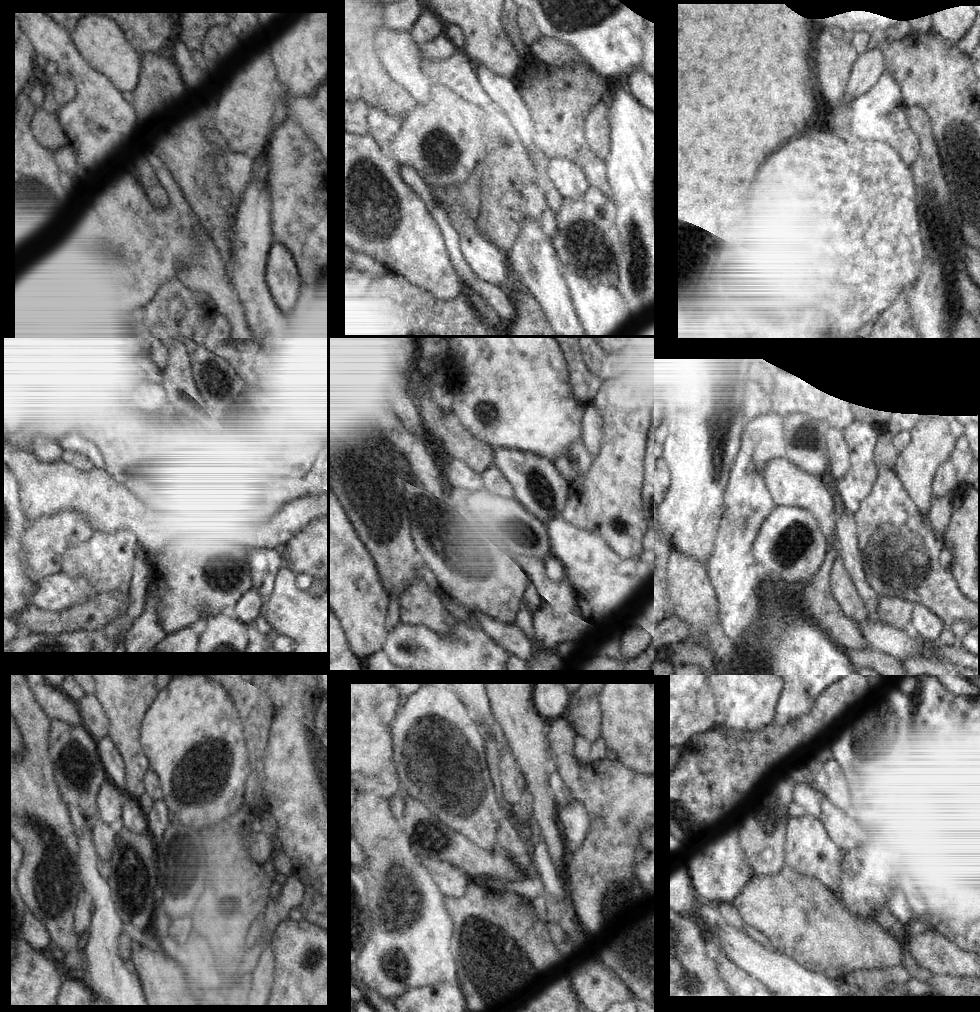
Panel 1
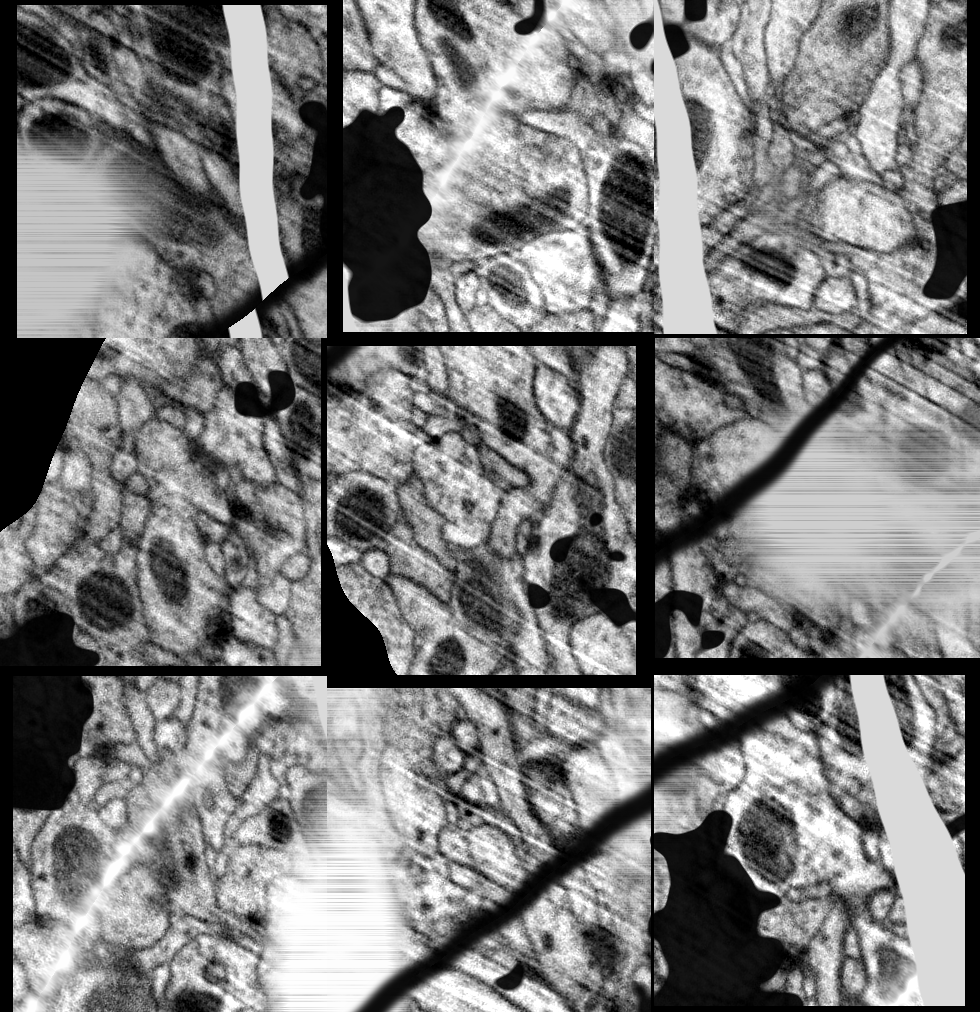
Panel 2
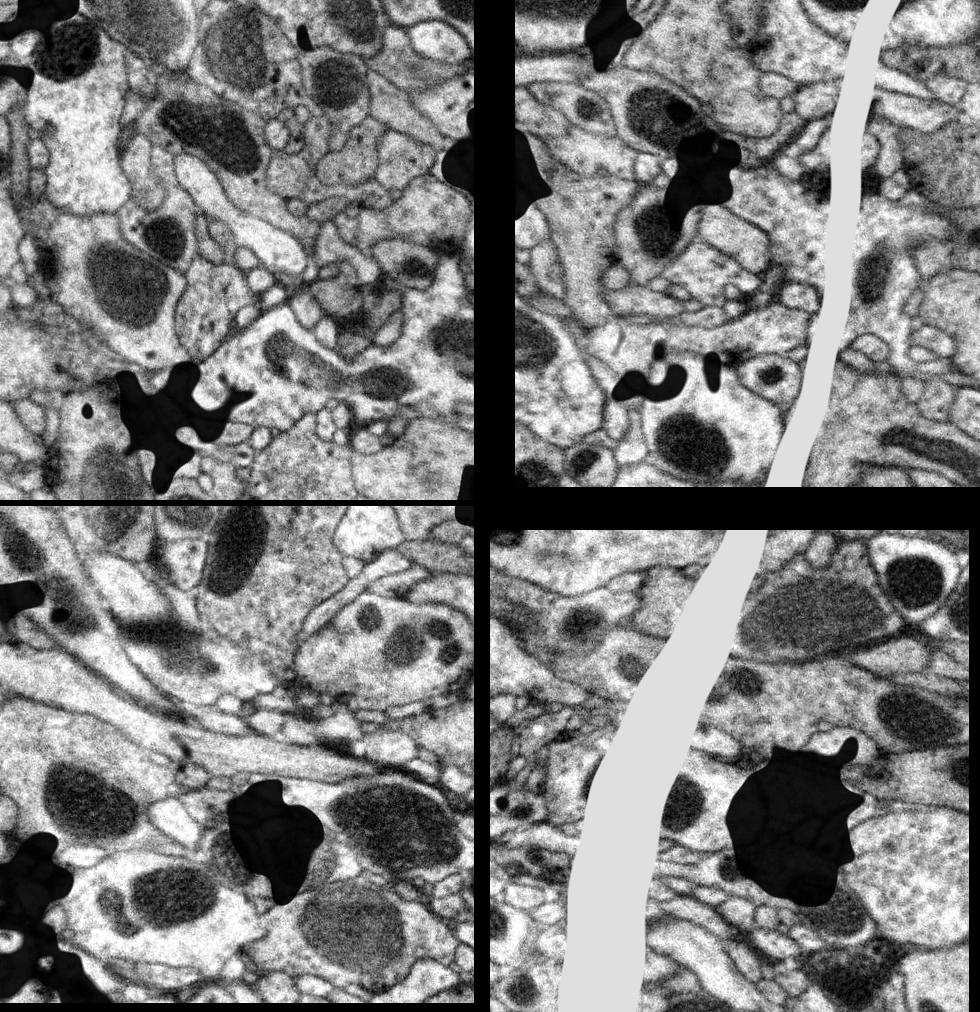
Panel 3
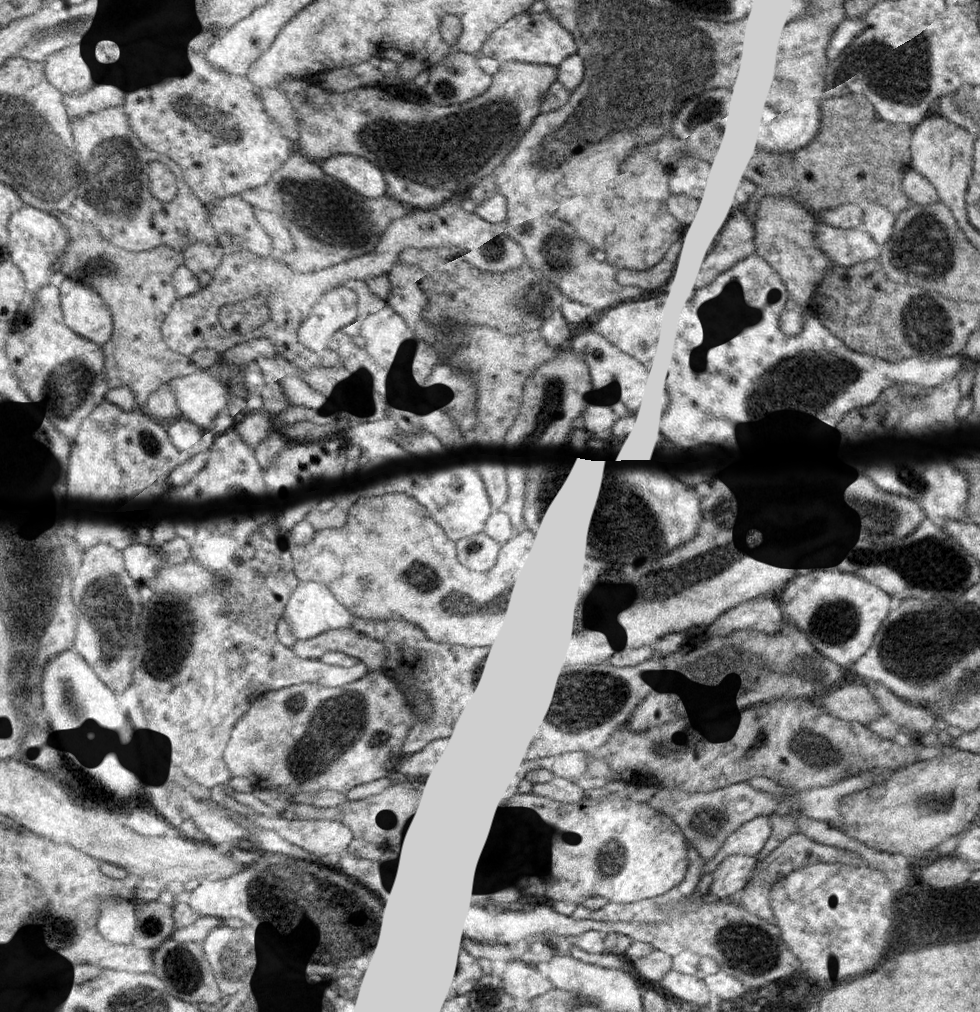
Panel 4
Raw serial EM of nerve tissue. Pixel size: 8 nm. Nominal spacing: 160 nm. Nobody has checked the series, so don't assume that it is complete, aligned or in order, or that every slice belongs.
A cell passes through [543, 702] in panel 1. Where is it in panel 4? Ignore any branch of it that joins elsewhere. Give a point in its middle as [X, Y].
[326, 837]

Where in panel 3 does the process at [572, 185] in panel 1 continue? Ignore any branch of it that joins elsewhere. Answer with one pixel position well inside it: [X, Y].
[979, 104]

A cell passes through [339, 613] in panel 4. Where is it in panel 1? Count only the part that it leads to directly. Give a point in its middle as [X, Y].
[746, 692]

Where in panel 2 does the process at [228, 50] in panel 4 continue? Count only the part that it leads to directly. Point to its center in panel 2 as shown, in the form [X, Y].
[360, 509]

